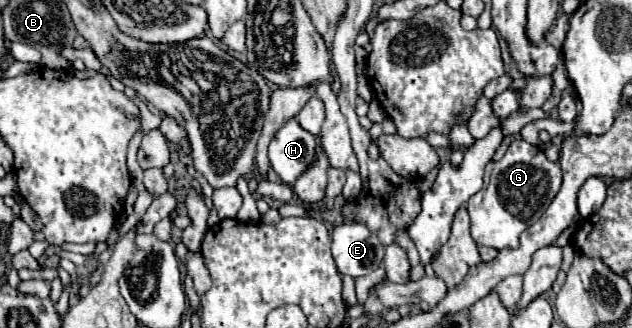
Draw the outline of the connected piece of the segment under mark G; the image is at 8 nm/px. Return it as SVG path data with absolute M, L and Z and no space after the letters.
M515 139L505 155L499 161L491 161L485 169L485 185L477 199L477 193L467 201L467 211L471 217L471 235L477 245L493 247L493 249L517 249L519 235L541 217L541 213L549 207L553 197L561 187L561 169L557 163L551 163L545 153L523 139Z

